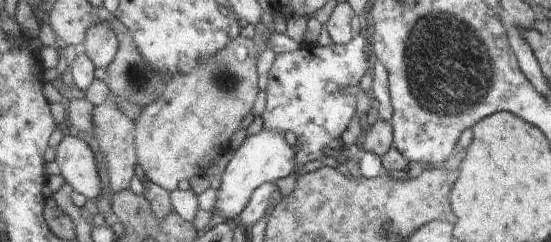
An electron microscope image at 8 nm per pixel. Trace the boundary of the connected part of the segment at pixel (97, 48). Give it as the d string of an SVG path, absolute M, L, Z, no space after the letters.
M103 21L87 30L86 42L82 43L78 50L85 52L85 55L93 62L95 69L99 67L106 69L111 65L118 45L115 32L109 28L108 23Z

